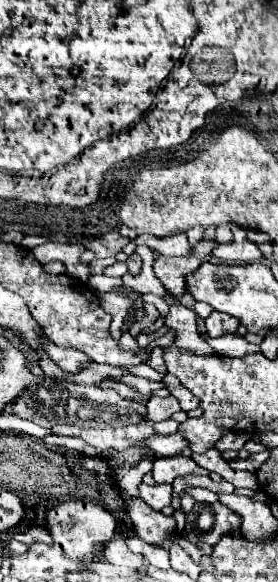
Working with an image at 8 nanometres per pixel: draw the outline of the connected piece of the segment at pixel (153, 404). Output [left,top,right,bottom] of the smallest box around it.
[146,396,180,422]

